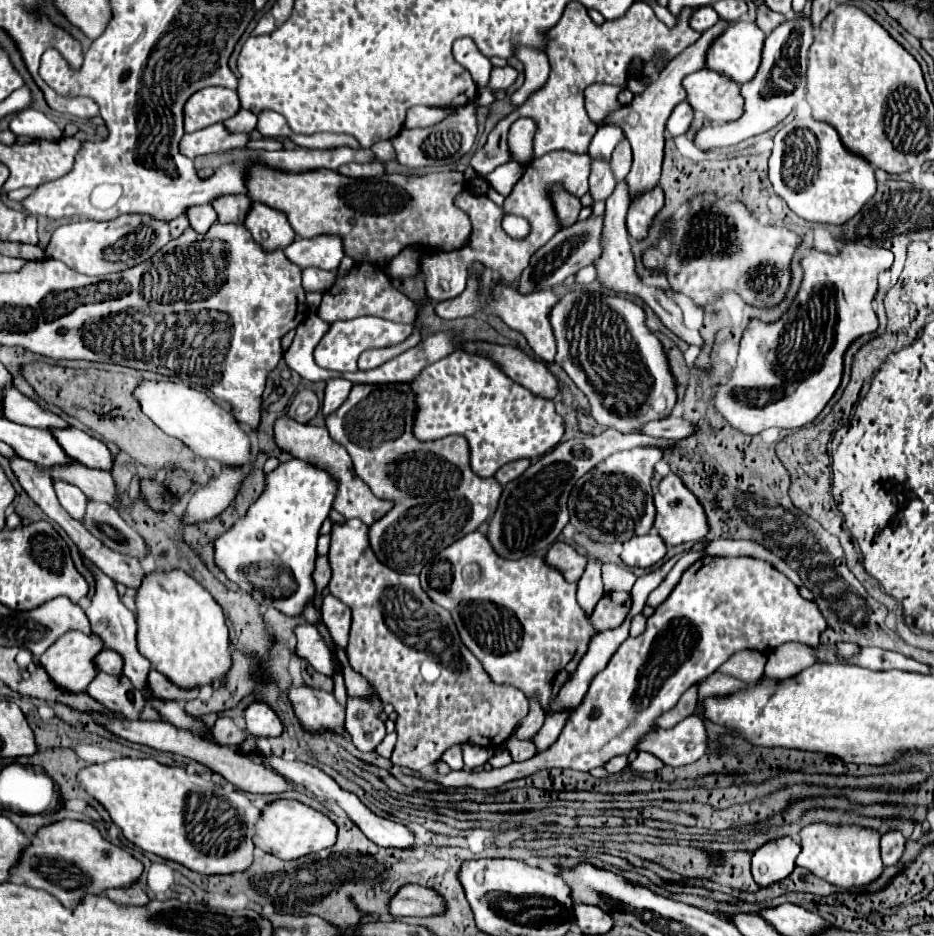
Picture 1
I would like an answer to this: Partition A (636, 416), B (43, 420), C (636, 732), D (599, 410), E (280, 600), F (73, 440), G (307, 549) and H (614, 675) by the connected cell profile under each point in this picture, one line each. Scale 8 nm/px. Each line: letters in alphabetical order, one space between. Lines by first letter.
A D
B
C H
E G
F

